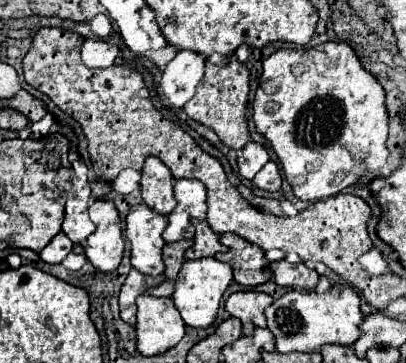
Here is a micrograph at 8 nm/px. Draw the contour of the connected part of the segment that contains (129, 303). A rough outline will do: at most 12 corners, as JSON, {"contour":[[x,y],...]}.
{"contour":[[135,269],[119,293],[121,319],[135,325],[135,299],[165,277],[147,277]]}

